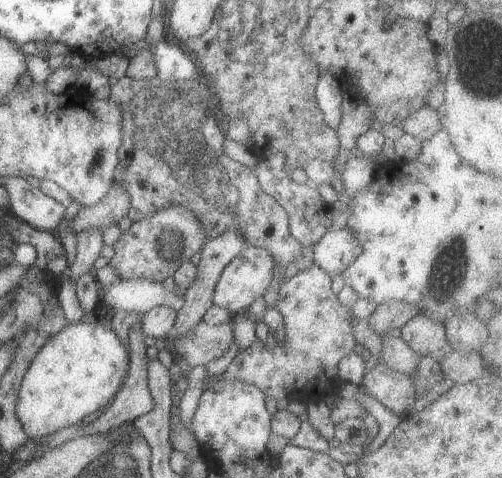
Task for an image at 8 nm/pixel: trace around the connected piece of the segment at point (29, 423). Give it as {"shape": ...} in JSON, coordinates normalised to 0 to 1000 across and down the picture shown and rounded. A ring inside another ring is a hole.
{"shape":[[[187,665],[153,678],[135,678],[78,728],[42,795],[32,866],[56,916],[94,914],[135,891],[151,893],[173,866],[185,866],[205,854],[233,824],[233,816],[251,793],[257,768],[253,728],[241,720],[241,711],[219,682]]]}

